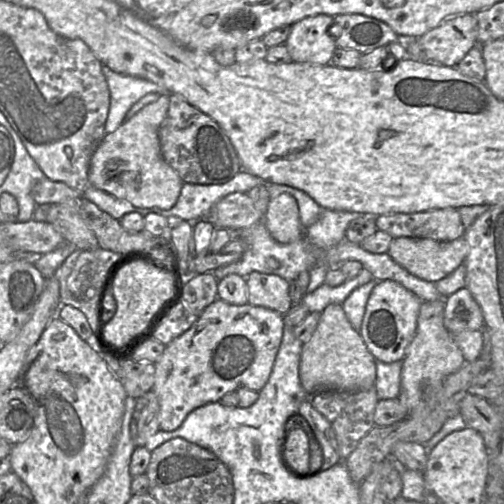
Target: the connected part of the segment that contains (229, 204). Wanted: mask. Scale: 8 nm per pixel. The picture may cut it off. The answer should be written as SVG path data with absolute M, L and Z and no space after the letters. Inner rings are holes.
M234 192L214 204L206 219L217 229L241 230L263 221L263 217L247 193Z

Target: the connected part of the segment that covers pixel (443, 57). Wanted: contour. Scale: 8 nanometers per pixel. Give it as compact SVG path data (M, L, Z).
M475 14L454 15L418 38L424 60L456 67L477 43Z

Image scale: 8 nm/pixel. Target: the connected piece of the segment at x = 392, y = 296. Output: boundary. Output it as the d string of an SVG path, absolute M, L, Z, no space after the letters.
M393 280L378 281L368 299L359 331L370 353L378 361L392 363L404 359L416 329L423 301Z

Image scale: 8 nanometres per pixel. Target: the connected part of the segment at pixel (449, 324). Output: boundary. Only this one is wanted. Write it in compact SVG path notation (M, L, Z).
M466 287L443 298L445 303L444 324L451 335L463 331L481 331L484 326L481 308Z

